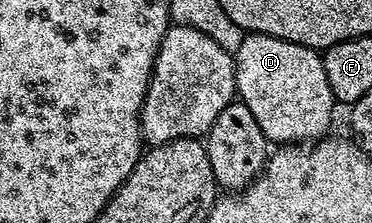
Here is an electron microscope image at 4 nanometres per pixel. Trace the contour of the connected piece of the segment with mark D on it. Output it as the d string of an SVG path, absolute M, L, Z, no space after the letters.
M245 33L242 44L234 51L236 64L236 92L239 101L250 108L258 128L272 144L308 144L329 133L332 126L334 99L330 92L330 80L326 80L324 59L315 50L290 40L282 40L265 34Z

